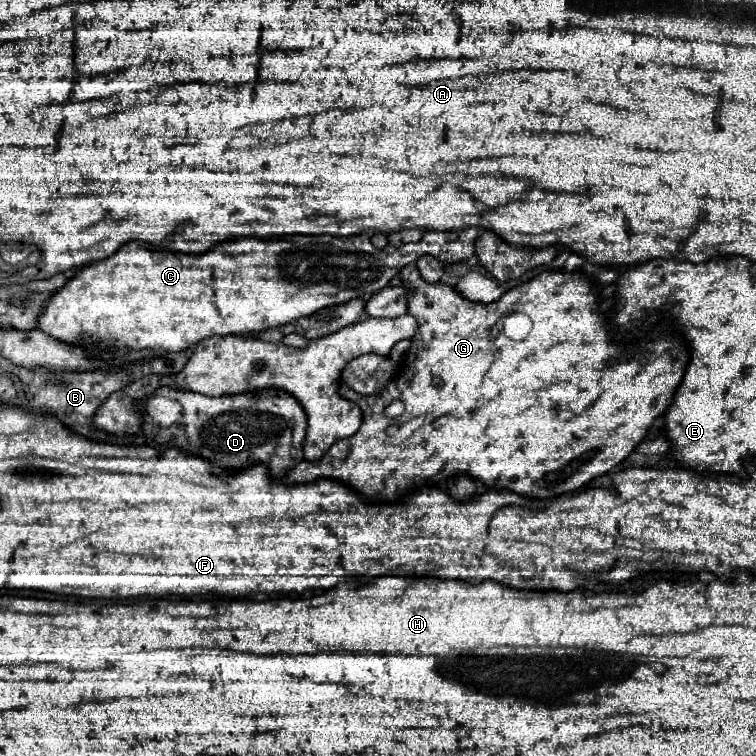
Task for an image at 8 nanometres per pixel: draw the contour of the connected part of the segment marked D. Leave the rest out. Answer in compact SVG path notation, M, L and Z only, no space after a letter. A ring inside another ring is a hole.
M160 388L156 394L174 398L184 408L180 438L166 440L166 446L174 444L224 468L242 468L252 462L264 462L270 468L270 474L278 480L282 480L286 472L304 460L302 444L306 436L306 414L300 402L296 402L296 398L284 390L264 388L220 398L178 388Z

